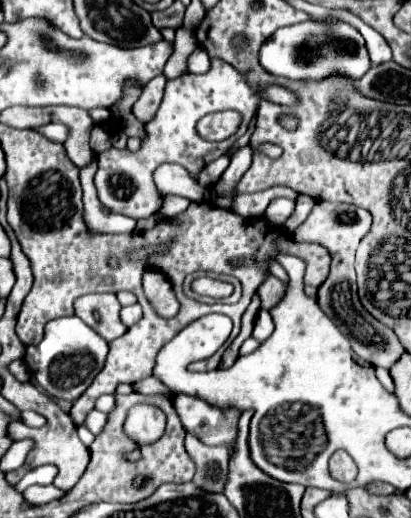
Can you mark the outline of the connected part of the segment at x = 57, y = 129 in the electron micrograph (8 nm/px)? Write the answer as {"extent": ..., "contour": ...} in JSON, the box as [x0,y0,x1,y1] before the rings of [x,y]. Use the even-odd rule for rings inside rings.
{"extent":[33,124,69,142],"contour":[[[45,124],[45,126],[33,128],[33,130],[49,136],[49,140],[55,140],[55,142],[65,142],[69,136],[69,126],[65,126],[65,124]]]}

